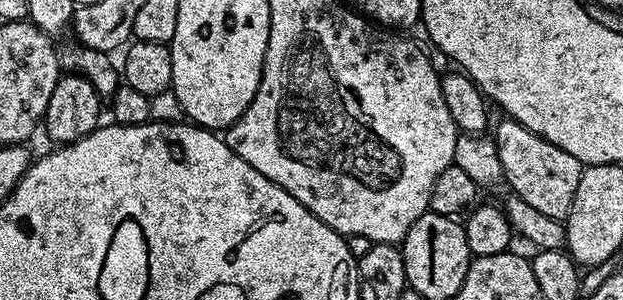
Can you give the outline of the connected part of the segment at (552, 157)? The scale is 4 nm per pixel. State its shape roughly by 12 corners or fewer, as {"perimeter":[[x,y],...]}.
{"perimeter":[[515,118],[492,130],[505,185],[565,219],[584,169]]}

